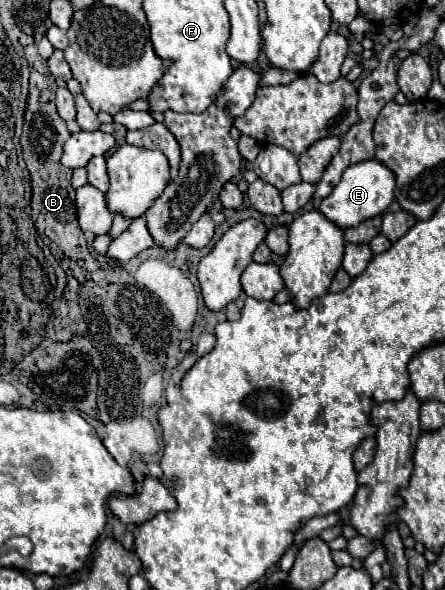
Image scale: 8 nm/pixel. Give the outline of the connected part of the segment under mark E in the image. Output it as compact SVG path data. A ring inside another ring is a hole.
M370 159L350 165L344 171L340 183L334 187L334 191L328 197L324 197L316 209L344 231L348 227L356 227L358 223L370 217L384 215L392 199L394 199L394 173L388 167L382 167L382 163L378 163L376 159Z

